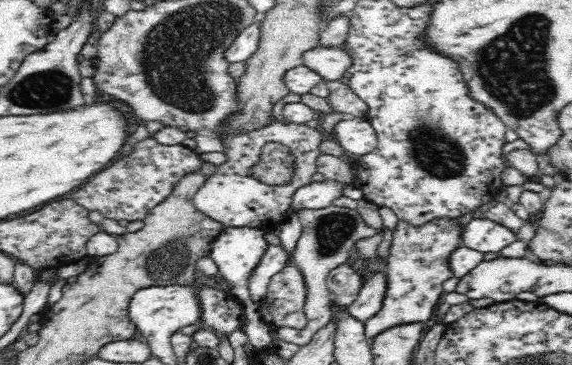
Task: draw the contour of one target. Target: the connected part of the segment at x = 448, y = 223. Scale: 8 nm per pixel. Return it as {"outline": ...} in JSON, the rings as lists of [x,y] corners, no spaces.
{"outline":[[[440,217],[431,220],[423,225],[413,225],[407,221],[399,220],[397,227],[393,230],[393,238],[390,247],[389,264],[387,264],[386,275],[388,278],[388,287],[383,299],[381,310],[373,319],[365,322],[365,337],[370,341],[375,339],[383,330],[392,328],[401,324],[413,322],[425,323],[433,317],[433,310],[437,303],[443,301],[441,292],[445,280],[455,277],[451,271],[451,254],[461,248],[463,230],[465,225],[459,224],[459,218],[449,219],[449,217]]]}

